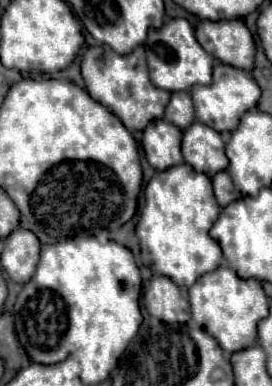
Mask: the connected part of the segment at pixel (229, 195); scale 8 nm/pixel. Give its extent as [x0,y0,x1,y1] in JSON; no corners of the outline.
[212,171,240,207]

